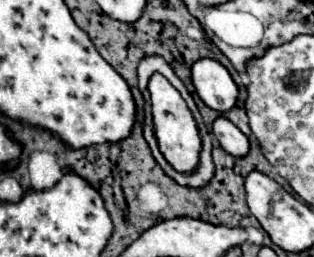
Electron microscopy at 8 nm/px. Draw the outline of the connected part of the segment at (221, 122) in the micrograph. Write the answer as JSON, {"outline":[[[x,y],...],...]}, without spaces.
{"outline":[[[218,117],[214,121],[214,135],[222,145],[222,149],[234,157],[244,157],[250,149],[248,137],[226,117]]]}

